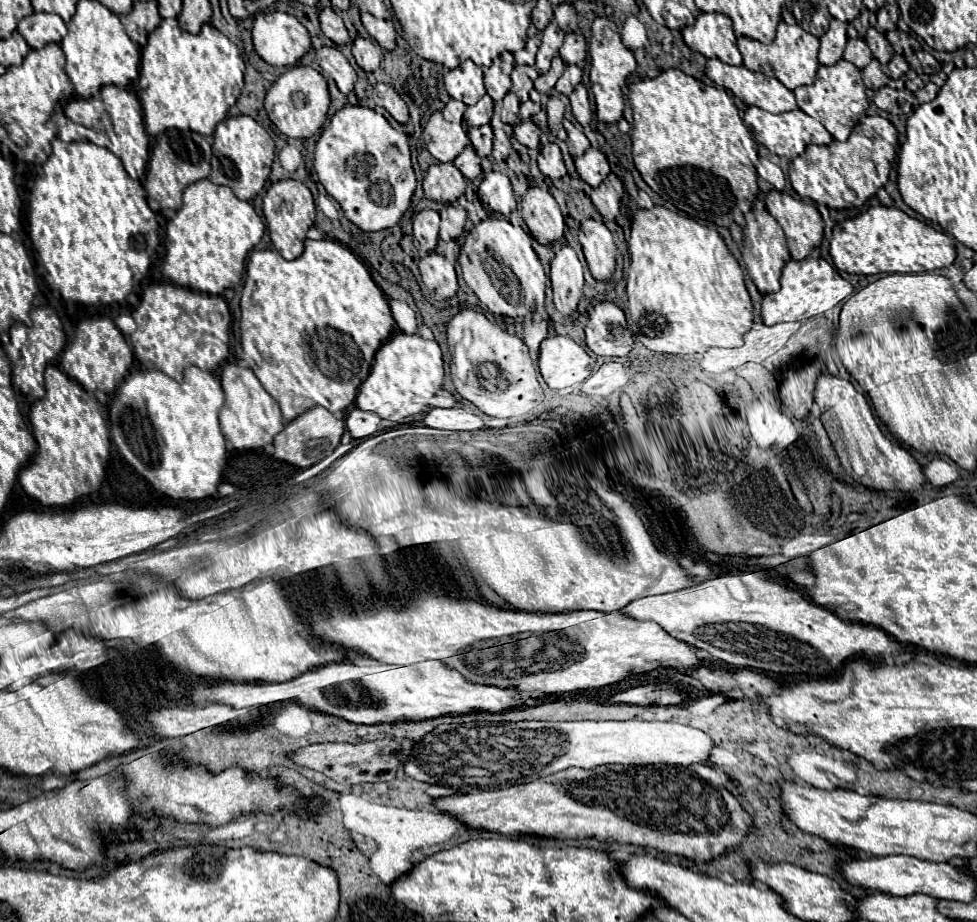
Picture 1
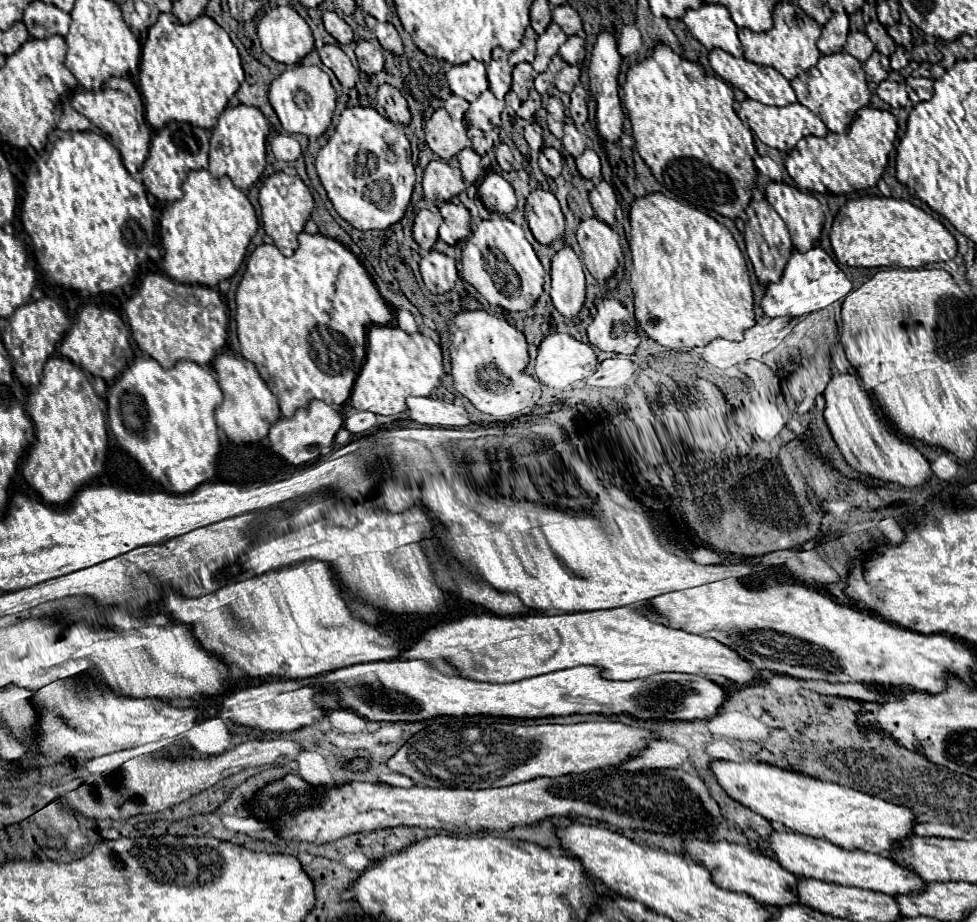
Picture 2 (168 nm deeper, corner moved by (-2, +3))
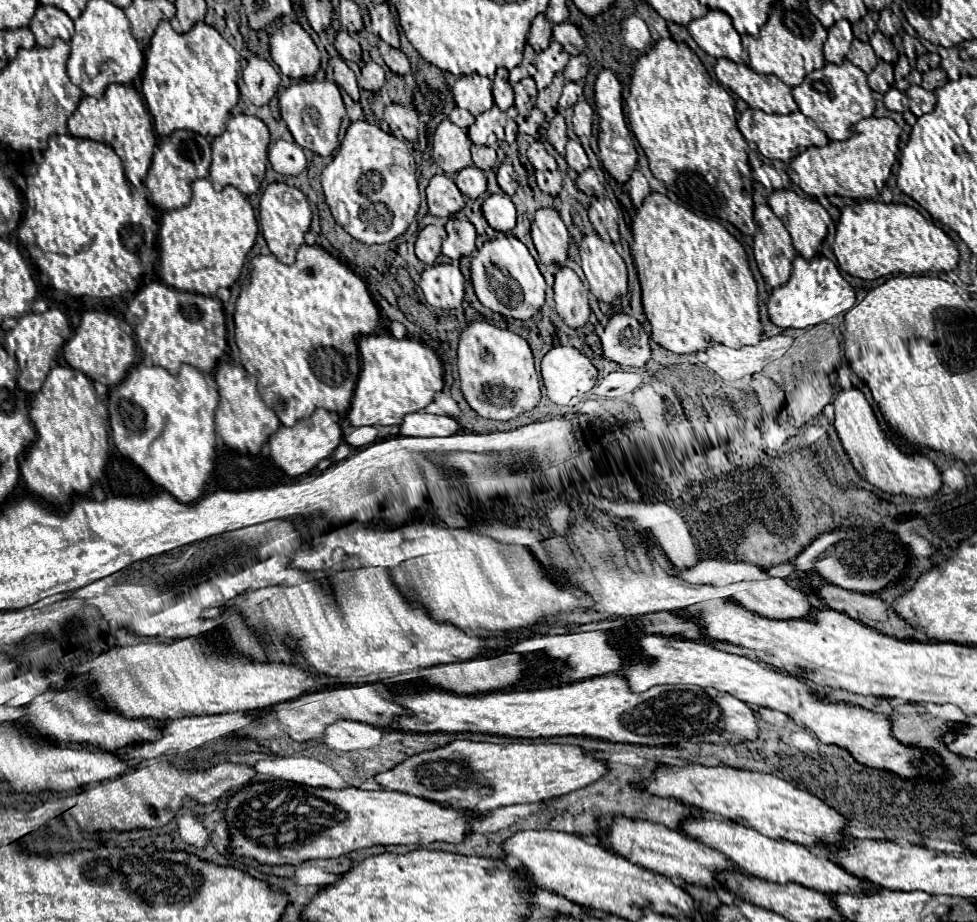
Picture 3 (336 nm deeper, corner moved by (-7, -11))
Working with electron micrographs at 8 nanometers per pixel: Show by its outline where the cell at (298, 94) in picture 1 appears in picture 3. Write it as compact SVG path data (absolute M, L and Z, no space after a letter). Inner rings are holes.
M302 80L302 82L290 84L280 94L280 112L298 146L308 148L320 156L330 156L338 146L338 130L346 114L346 108L342 102L340 89L334 82Z

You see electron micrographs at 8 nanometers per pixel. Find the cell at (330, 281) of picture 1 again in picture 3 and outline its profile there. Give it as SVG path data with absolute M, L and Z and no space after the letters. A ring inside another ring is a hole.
M302 244L296 262L286 266L276 256L256 256L250 260L250 282L236 300L236 344L240 348L242 366L256 374L258 392L264 402L276 412L284 426L294 426L296 420L308 418L316 408L346 414L360 374L358 336L376 334L380 330L380 312L368 294L368 288L353 270L338 262L320 246Z

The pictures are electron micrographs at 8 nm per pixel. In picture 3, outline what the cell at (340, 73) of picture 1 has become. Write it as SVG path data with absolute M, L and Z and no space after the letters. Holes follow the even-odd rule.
M338 56L338 58L330 58L328 66L332 68L332 76L334 76L334 82L346 90L346 94L358 102L358 82L356 82L356 76L354 72L346 66L346 62Z

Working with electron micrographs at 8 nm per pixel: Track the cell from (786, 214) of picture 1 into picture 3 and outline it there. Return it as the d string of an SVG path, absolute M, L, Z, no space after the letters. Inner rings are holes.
M792 190L772 192L768 196L768 206L784 222L798 254L814 258L828 234L828 228L820 218L824 208L816 200L802 198Z

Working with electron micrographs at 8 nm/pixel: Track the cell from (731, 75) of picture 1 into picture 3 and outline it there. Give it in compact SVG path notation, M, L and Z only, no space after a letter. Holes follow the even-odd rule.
M726 58L718 60L714 72L720 84L740 96L750 108L768 114L792 114L798 110L792 90L776 76L756 74L746 64L734 64Z

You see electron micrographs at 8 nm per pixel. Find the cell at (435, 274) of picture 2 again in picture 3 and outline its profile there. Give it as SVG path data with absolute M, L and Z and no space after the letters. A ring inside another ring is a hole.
M432 264L422 272L420 288L430 306L452 310L462 304L464 276L458 266Z

